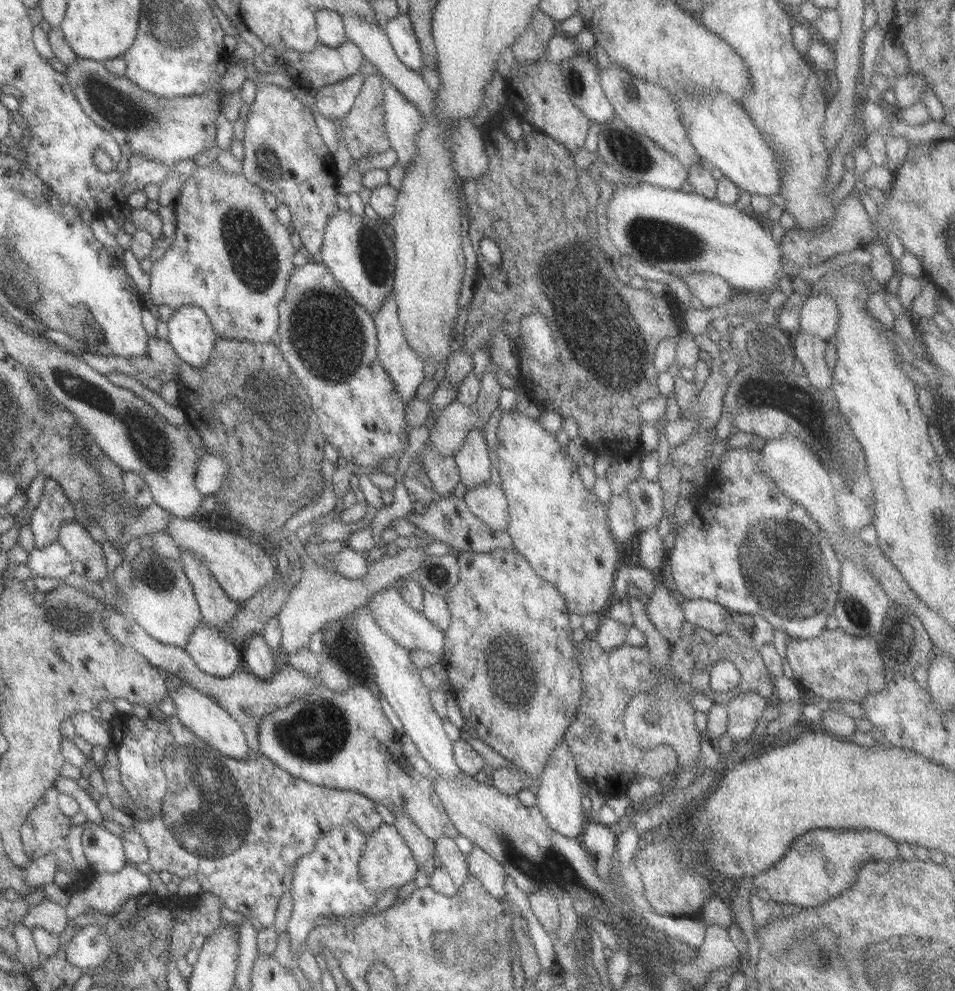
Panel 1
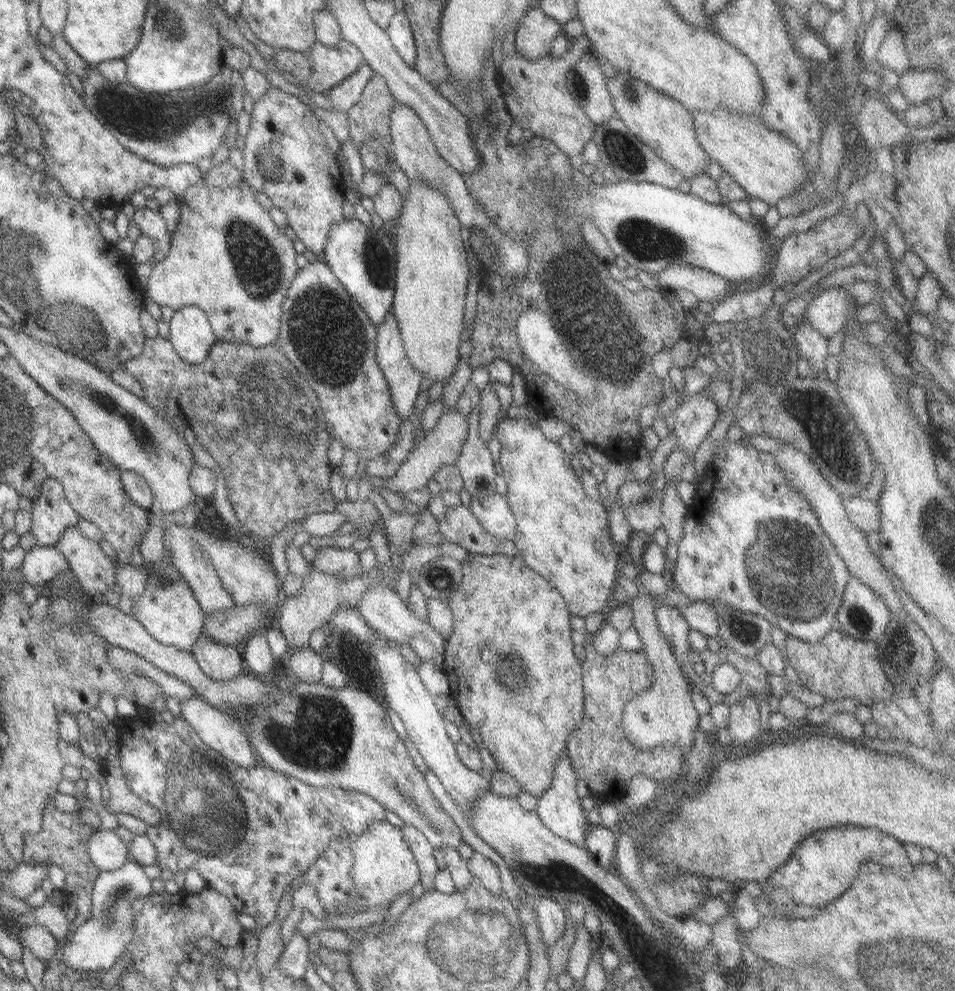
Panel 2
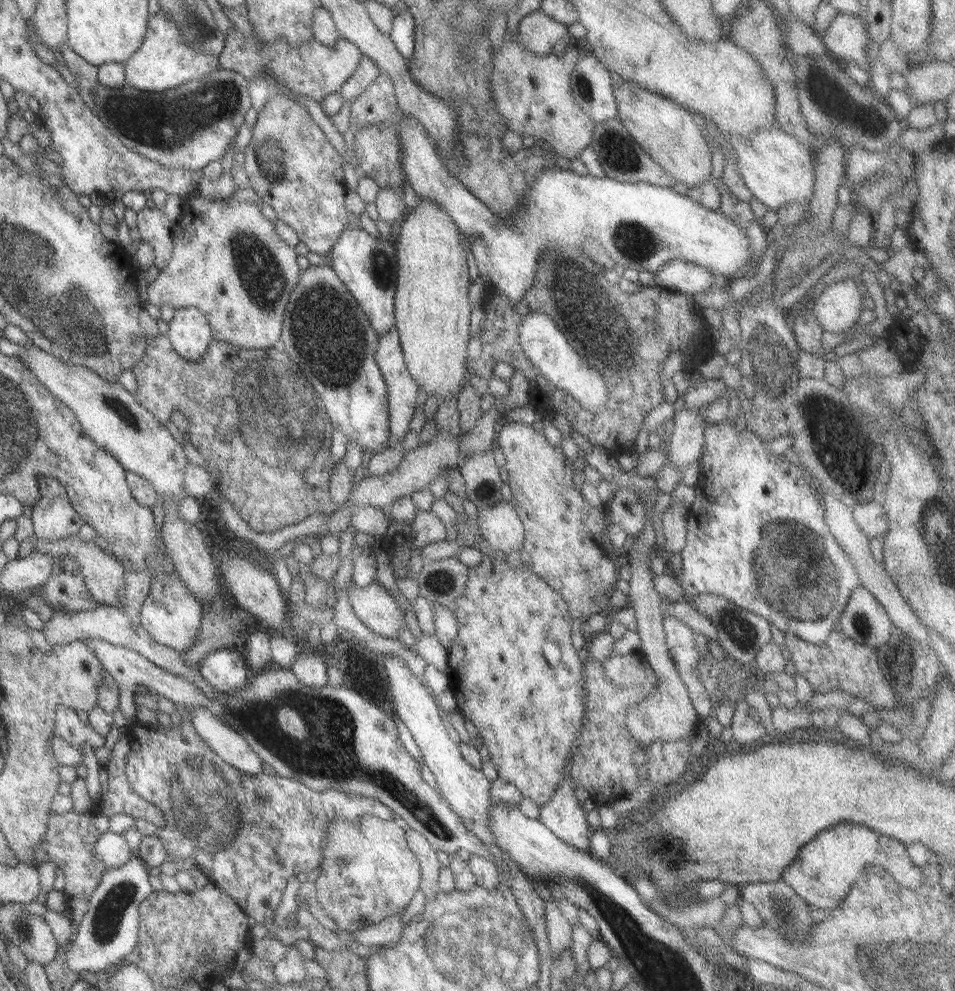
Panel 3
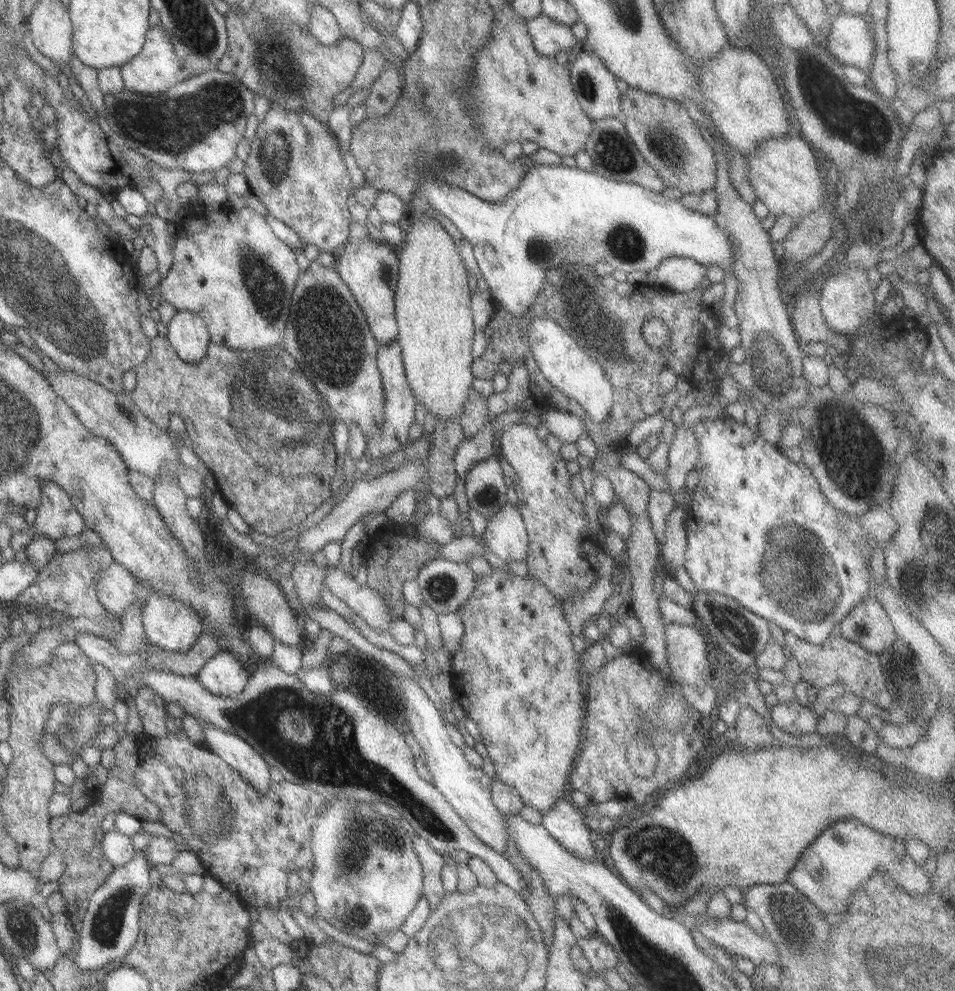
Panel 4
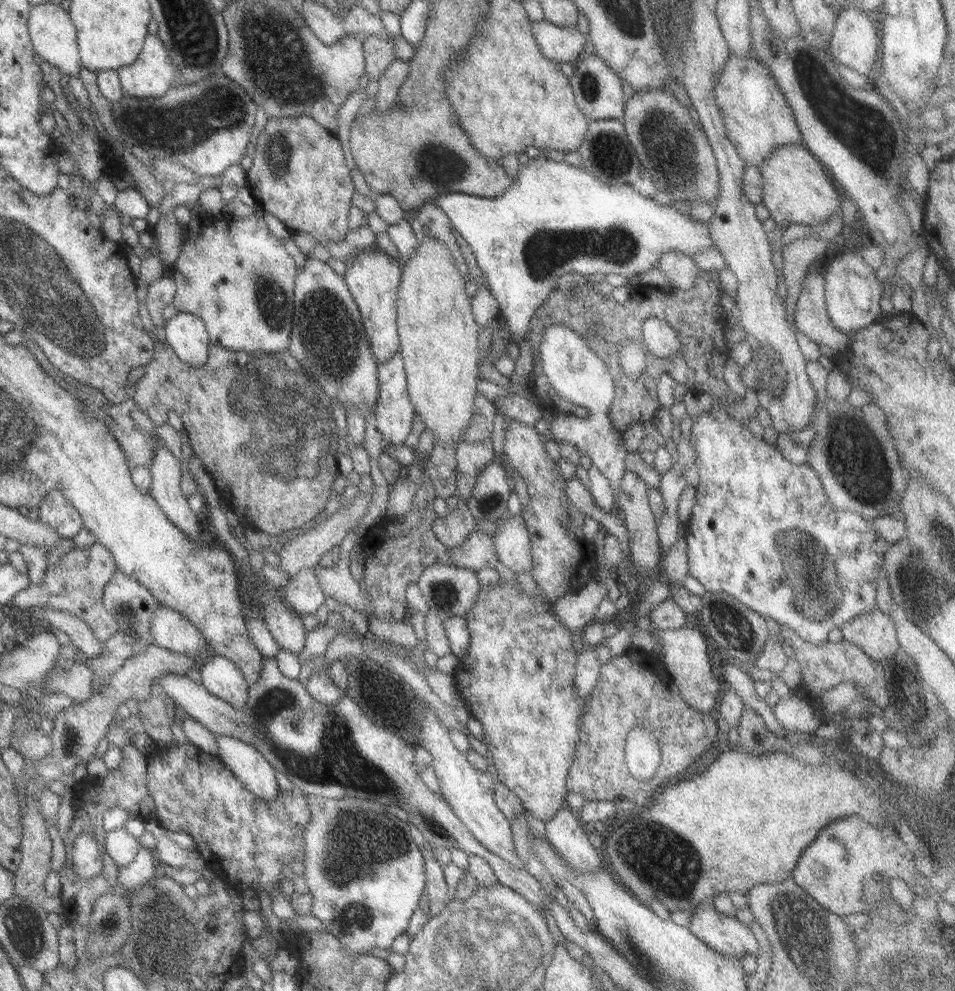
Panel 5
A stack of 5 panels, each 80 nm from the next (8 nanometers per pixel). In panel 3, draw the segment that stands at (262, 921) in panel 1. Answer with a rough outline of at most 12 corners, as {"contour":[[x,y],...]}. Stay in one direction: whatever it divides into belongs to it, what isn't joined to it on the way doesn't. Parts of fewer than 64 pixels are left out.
{"contour":[[190,722],[121,729],[130,790],[256,924],[337,817],[387,806],[241,774]]}

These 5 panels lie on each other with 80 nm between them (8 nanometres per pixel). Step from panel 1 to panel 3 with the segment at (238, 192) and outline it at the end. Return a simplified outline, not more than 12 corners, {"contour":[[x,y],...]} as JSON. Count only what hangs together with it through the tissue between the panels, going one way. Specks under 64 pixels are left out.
{"contour":[[251,202],[172,224],[155,307],[240,349],[278,340],[299,267]]}

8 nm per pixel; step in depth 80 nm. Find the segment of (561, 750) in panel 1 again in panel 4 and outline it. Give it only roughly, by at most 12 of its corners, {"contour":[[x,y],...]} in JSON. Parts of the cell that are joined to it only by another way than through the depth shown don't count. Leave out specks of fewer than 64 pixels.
{"contour":[[566,794],[540,824],[581,860],[597,859],[593,832]]}

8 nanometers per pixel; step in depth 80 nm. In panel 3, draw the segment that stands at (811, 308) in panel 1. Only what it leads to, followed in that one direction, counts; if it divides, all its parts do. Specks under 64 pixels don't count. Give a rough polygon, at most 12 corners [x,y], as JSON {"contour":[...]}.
{"contour":[[851,279],[825,284],[812,300],[823,332],[846,333],[863,310]]}

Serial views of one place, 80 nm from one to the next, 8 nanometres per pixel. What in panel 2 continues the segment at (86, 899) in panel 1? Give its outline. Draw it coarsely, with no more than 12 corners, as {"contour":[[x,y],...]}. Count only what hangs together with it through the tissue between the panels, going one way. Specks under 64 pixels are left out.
{"contour":[[138,862],[98,871],[62,948],[71,971],[116,966],[151,892]]}

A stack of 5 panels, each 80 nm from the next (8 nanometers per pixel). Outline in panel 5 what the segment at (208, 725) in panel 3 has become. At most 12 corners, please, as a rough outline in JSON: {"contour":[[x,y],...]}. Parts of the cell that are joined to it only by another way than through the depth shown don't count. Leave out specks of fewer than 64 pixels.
{"contour":[[213,735],[217,758],[247,791],[271,803],[273,767],[251,745]]}

